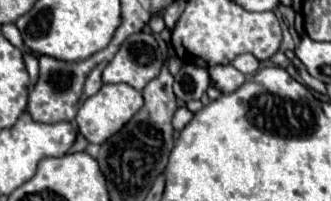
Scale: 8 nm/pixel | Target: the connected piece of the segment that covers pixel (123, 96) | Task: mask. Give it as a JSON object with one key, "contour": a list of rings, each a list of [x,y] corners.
{"contour":[[[116,83],[116,85],[102,85],[102,89],[88,97],[76,115],[76,125],[80,129],[80,133],[90,141],[90,143],[104,143],[108,137],[112,137],[114,133],[118,133],[130,119],[132,115],[144,105],[142,93],[126,83]]]}

